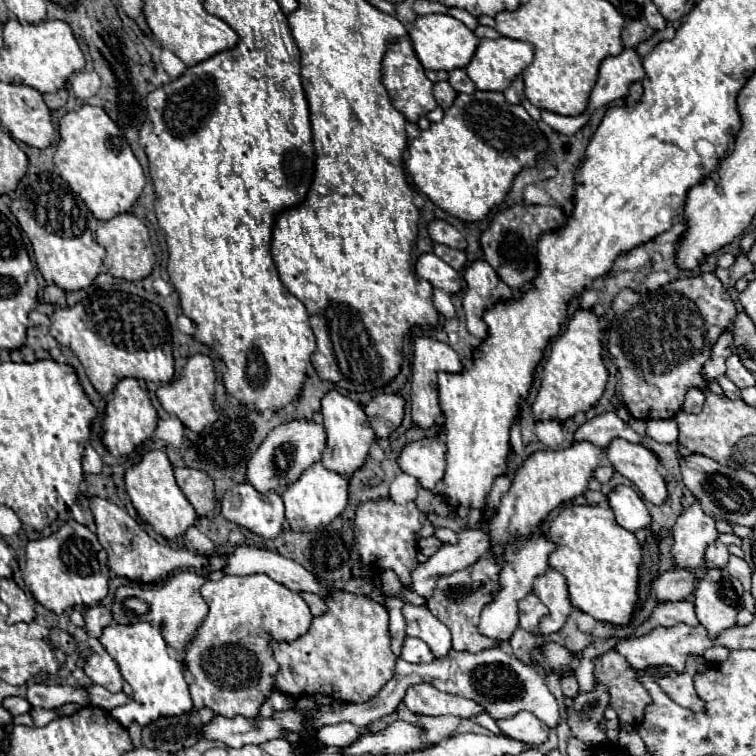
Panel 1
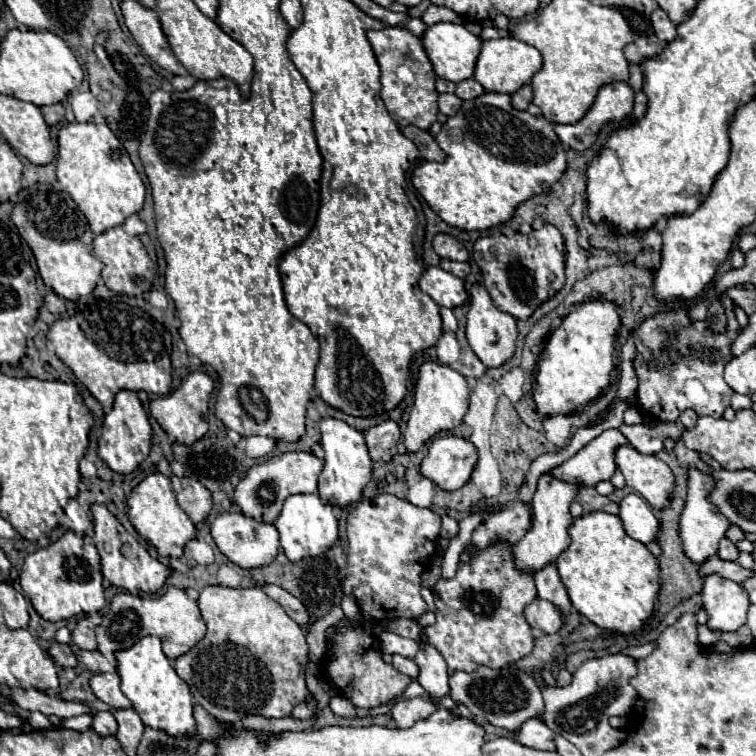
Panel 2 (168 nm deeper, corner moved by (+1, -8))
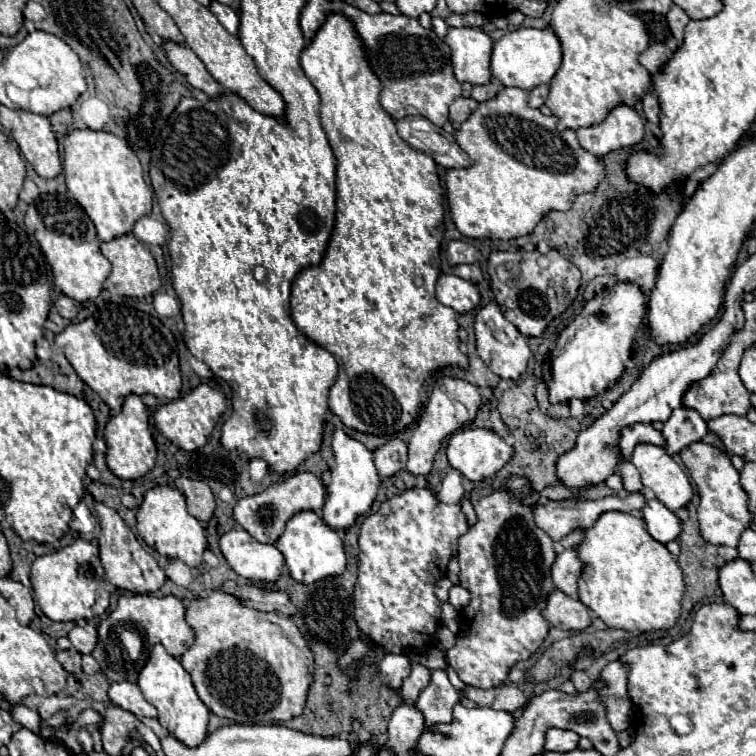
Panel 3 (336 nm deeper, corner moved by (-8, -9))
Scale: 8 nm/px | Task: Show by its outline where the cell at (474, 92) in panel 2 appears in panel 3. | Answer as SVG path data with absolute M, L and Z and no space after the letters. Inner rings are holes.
M491 80L489 84L475 86L475 88L473 88L473 92L471 92L471 96L473 96L477 102L485 102L485 100L495 98L495 96L497 96L497 92L499 92L499 88L501 88L501 84L499 84L497 80Z

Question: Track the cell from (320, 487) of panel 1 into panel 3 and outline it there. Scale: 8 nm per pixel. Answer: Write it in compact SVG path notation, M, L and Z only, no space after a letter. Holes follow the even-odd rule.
M299 512L289 522L281 538L277 540L277 548L285 558L285 566L291 578L299 584L313 584L315 580L325 580L327 576L339 576L345 570L345 552L343 542L337 532L327 528L317 512Z

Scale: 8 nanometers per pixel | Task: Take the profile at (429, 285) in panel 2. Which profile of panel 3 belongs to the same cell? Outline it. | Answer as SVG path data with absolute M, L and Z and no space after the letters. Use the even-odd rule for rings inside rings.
M441 274L437 280L437 290L435 290L437 300L443 306L453 308L457 314L471 312L473 308L479 306L479 290L473 282L467 282L455 274Z

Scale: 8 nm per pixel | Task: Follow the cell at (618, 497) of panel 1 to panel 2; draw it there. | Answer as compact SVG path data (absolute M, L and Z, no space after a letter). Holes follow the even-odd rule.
M630 493L620 501L620 513L618 517L624 523L624 531L640 541L640 543L650 543L658 535L658 521L652 513L652 507L648 505L646 499Z

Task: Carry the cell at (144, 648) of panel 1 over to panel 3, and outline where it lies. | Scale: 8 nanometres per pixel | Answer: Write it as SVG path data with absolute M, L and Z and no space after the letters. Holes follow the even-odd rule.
M157 644L149 656L149 662L139 674L139 688L149 704L153 704L159 712L159 724L169 730L171 736L175 736L179 742L183 742L189 748L195 748L203 744L207 736L207 722L209 722L209 708L199 700L189 672L181 666L181 662L165 652L161 644Z

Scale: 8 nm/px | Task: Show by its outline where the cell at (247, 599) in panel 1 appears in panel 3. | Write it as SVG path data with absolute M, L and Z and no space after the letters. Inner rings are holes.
M213 590L207 596L193 600L187 606L185 618L195 632L195 642L181 656L181 664L191 674L199 698L213 714L239 724L267 724L291 720L303 712L307 690L313 680L313 656L291 618L247 608L221 590Z

